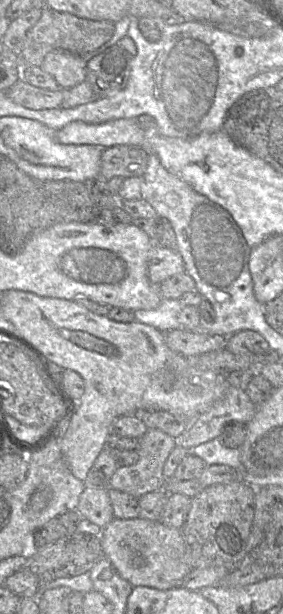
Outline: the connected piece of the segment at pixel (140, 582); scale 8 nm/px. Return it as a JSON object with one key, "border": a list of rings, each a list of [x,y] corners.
{"border":[[[114,518],[100,533],[104,557],[132,587],[144,586],[168,590],[181,586],[192,570],[191,548],[182,529],[165,525],[160,520]]]}

